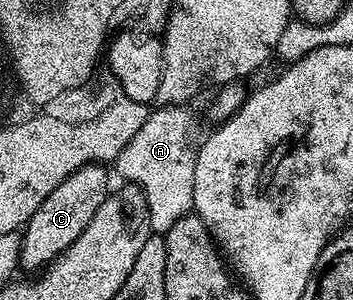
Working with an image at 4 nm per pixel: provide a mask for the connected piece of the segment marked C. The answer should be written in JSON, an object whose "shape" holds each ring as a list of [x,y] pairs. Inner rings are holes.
{"shape":[[[91,163],[80,167],[76,171],[72,171],[72,175],[68,175],[68,179],[64,179],[64,183],[60,183],[60,187],[56,187],[56,191],[52,191],[52,195],[48,195],[48,199],[44,199],[44,203],[40,203],[40,207],[36,207],[32,219],[28,219],[21,230],[20,265],[23,270],[41,271],[45,269],[64,251],[68,251],[68,247],[72,247],[72,243],[76,243],[76,239],[80,239],[84,227],[88,227],[88,223],[92,223],[92,215],[96,215],[100,203],[104,203],[104,199],[111,196],[110,177],[112,178],[111,170],[105,164]]]}

